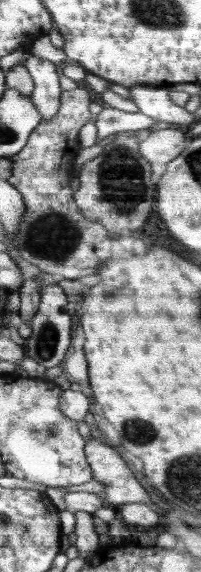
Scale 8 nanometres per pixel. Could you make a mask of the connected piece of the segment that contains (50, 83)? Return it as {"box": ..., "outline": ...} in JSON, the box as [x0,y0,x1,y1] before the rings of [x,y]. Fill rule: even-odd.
{"box":[24,53,61,123],"outline":[[[30,53],[24,65],[28,68],[34,82],[30,99],[36,111],[42,116],[42,123],[54,119],[61,105],[61,89],[58,83],[56,66],[48,59]]]}

